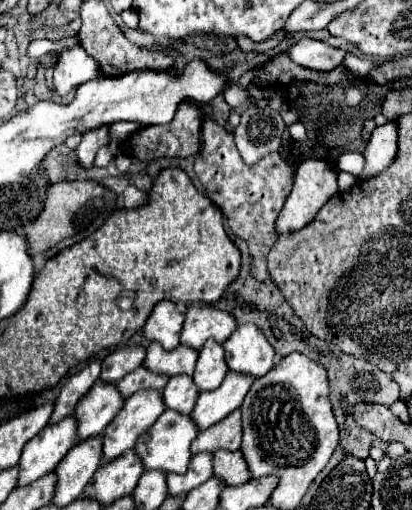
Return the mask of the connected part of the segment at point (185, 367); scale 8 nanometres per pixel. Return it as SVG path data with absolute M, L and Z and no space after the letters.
M151 343L147 347L147 359L143 365L155 373L165 373L169 377L179 375L179 373L193 375L195 363L199 357L197 353L199 353L199 349L191 349L185 345L179 345L171 351L165 351L159 343Z

